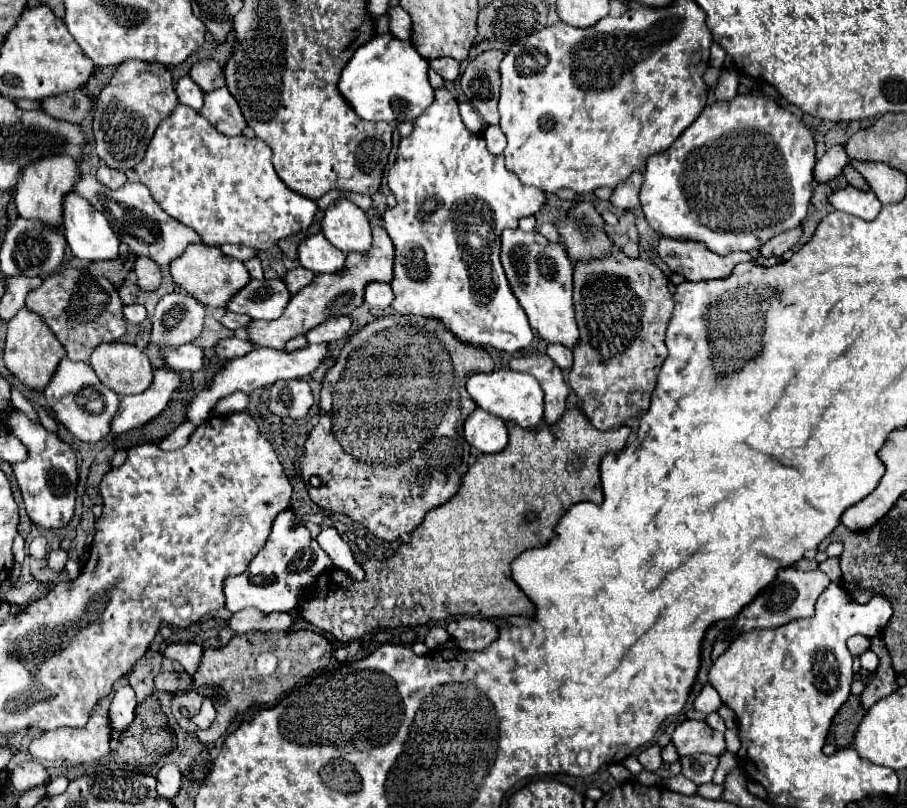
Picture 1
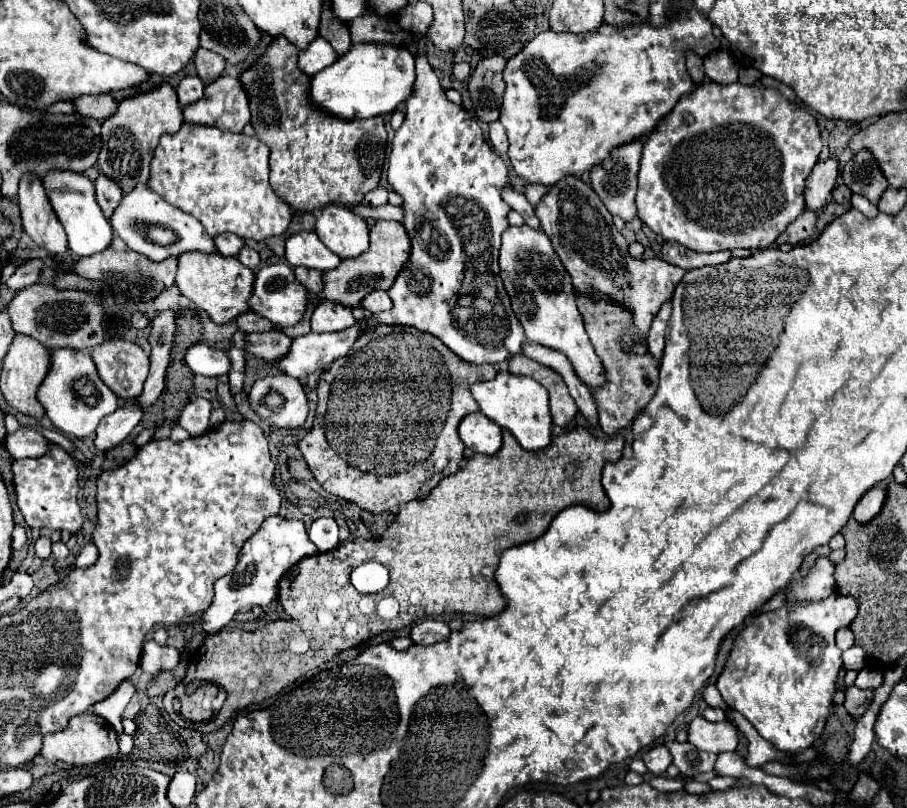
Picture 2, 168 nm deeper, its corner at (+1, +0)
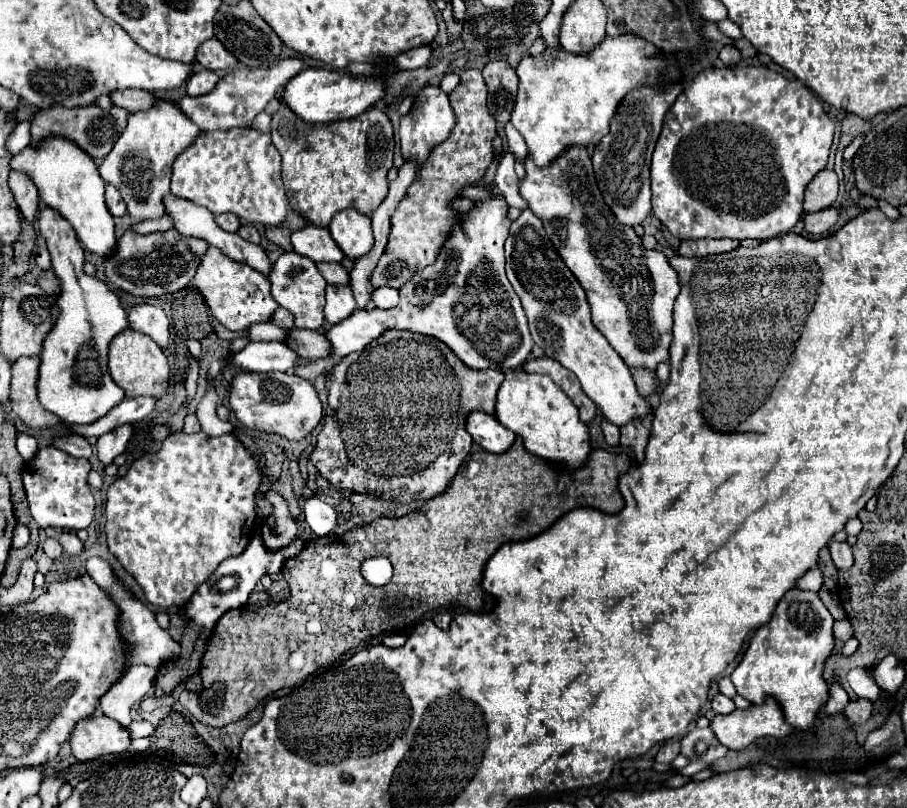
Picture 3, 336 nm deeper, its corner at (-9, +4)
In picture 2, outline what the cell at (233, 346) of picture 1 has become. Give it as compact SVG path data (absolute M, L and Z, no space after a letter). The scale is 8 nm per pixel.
M267 331L267 333L249 333L245 337L245 351L259 359L279 359L289 349L291 339L283 331Z

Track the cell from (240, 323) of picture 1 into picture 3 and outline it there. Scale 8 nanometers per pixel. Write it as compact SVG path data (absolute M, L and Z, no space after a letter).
M279 307L279 309L275 311L275 315L273 315L273 323L279 325L279 327L287 327L287 329L293 327L293 319L295 319L295 317L293 317L287 309L283 309L283 307Z

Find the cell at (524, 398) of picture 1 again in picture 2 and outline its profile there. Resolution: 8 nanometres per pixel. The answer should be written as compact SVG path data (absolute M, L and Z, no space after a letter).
M501 371L491 381L479 381L471 385L471 393L479 403L481 413L485 413L491 421L499 423L499 427L509 429L521 447L527 451L539 451L551 441L551 413L549 413L549 397L547 389L537 383L533 377L513 375L509 371Z

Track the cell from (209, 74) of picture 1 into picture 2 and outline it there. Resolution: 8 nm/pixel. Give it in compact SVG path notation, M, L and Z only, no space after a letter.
M199 49L195 55L195 67L197 67L197 75L199 79L203 79L205 83L217 79L223 73L225 67L225 59L213 51L205 51Z

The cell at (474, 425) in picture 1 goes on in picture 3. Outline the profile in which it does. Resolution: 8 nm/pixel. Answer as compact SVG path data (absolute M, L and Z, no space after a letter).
M471 411L467 417L467 433L489 453L503 453L515 441L513 431L507 431L493 415L483 411Z

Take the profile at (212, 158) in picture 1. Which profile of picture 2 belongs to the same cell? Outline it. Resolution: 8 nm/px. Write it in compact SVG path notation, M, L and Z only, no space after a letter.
M183 123L183 127L173 135L163 135L151 161L149 187L161 195L169 205L193 215L201 221L209 237L221 233L235 233L241 239L265 241L273 235L283 235L295 215L293 207L285 203L269 183L269 147L257 137L247 137L243 133L227 133L209 125Z

